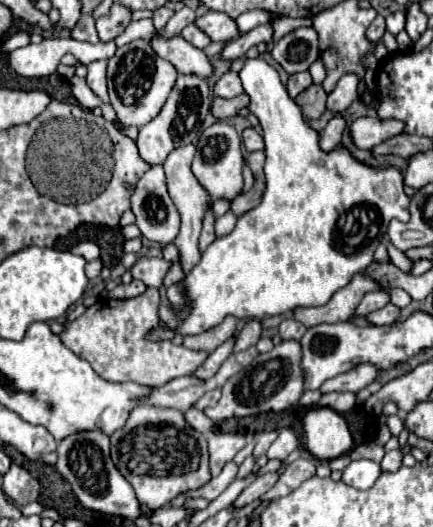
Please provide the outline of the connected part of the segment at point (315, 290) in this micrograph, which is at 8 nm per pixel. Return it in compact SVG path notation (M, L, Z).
M246 59L238 75L244 93L250 97L248 109L258 117L264 131L266 191L260 205L244 213L230 235L216 239L202 253L200 263L180 283L168 287L168 299L178 325L174 329L168 325L152 329L146 337L150 341L172 339L174 335L198 335L220 325L226 315L238 319L262 319L282 315L296 307L320 307L374 261L374 251L386 235L390 219L408 221L408 197L402 183L404 175L398 167L368 167L356 161L344 147L324 153L318 145L320 135L304 121L300 107L290 99L278 71L264 59Z

